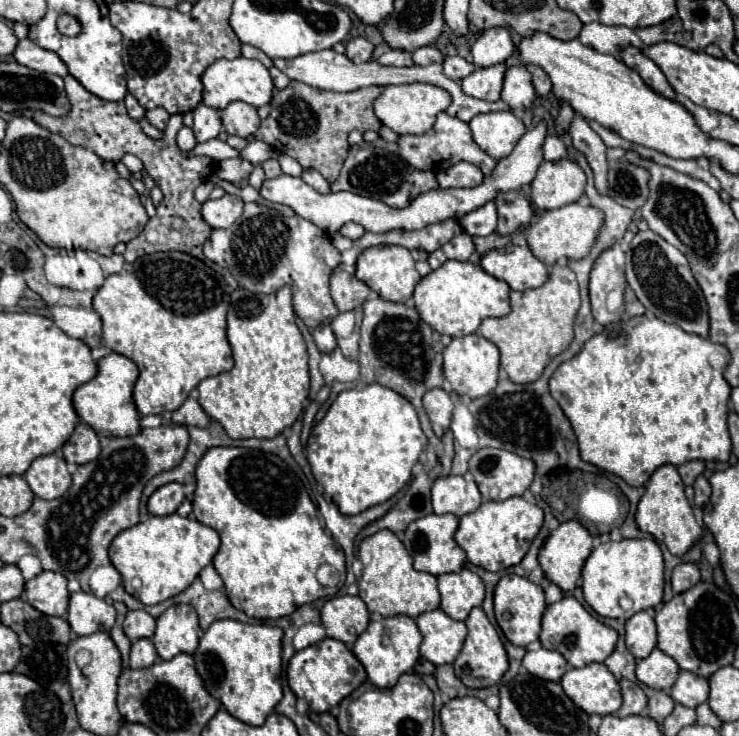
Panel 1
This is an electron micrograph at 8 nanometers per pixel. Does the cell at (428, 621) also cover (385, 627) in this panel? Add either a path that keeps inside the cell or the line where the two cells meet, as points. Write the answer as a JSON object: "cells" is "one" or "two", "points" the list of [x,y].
{"cells":"two","points":[[415,619],[415,622],[417,623],[417,626],[419,627],[421,634],[423,635],[423,641],[420,645],[421,658]]}

